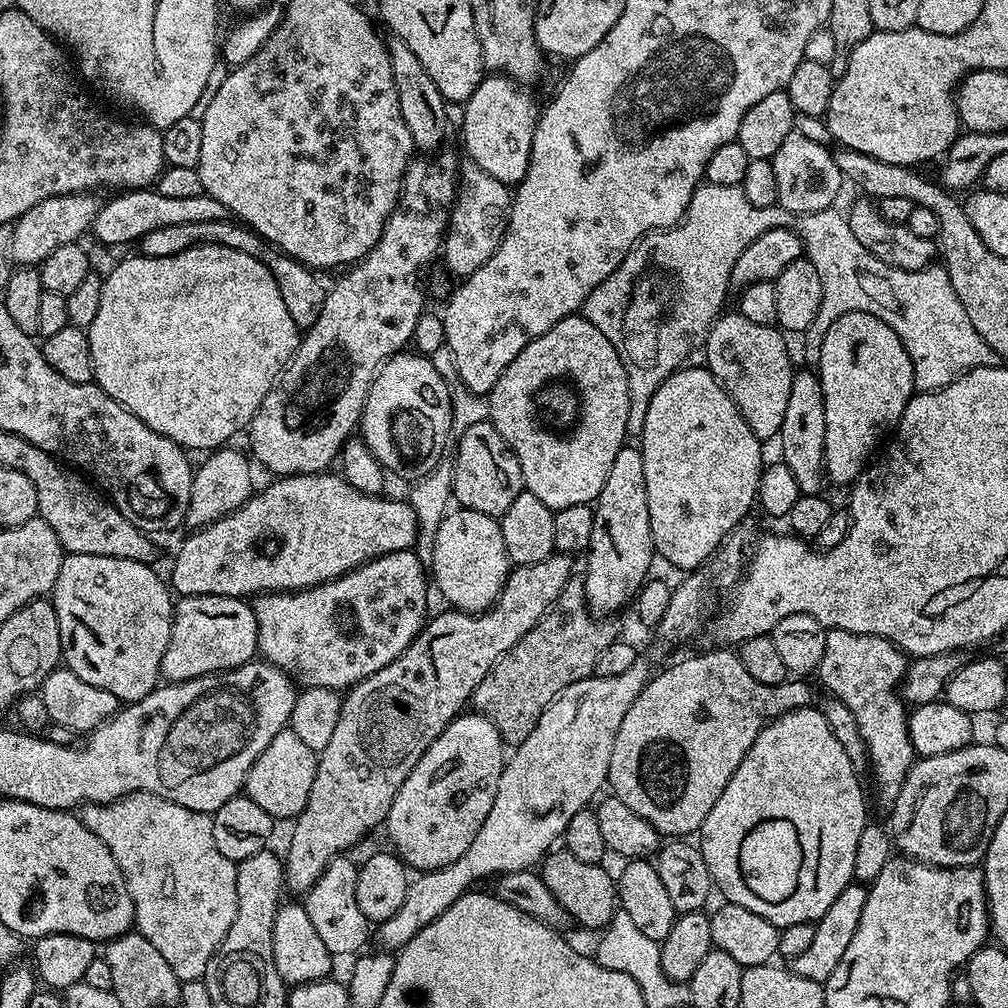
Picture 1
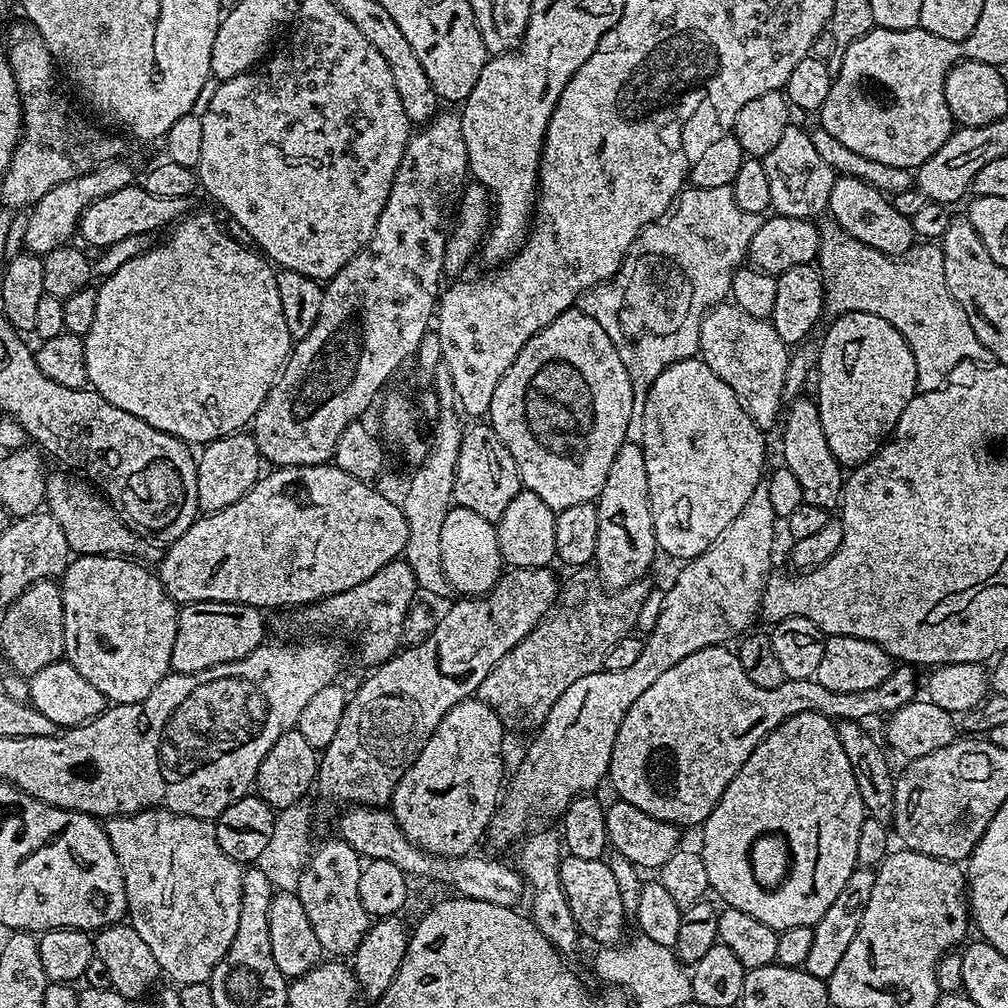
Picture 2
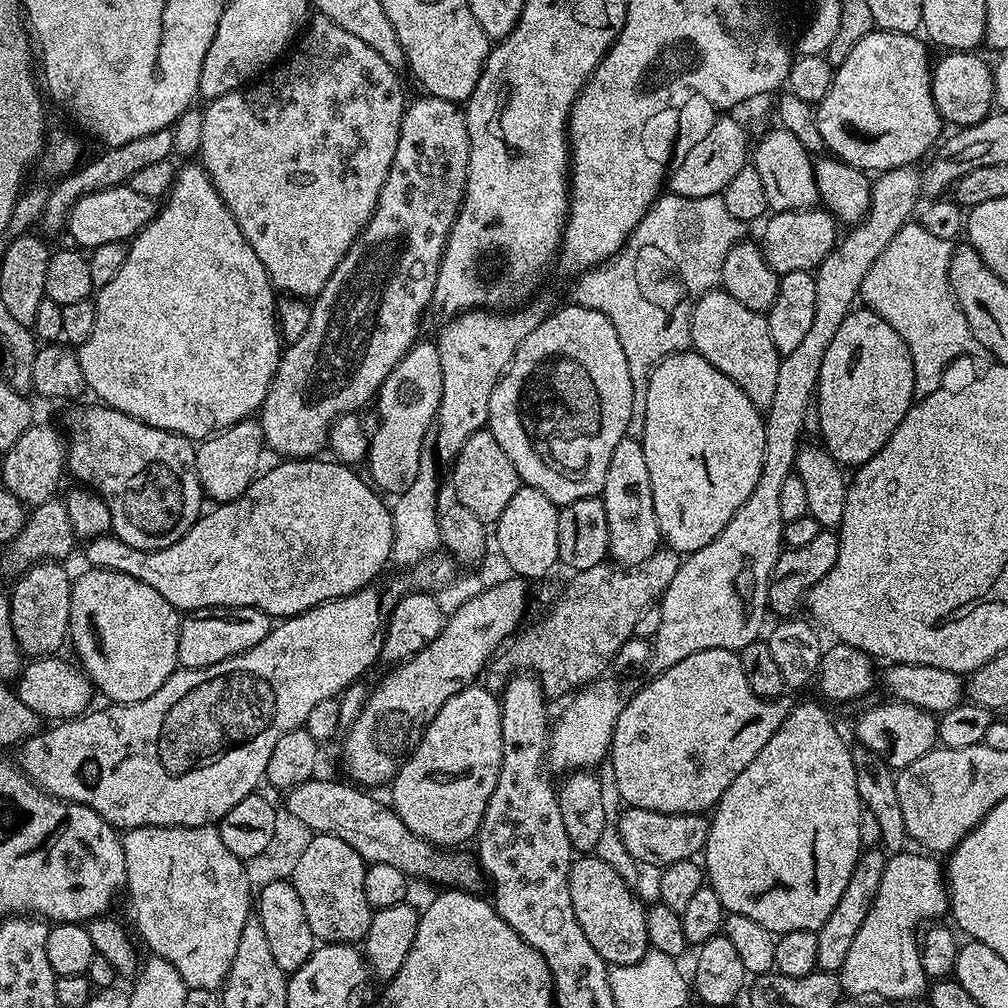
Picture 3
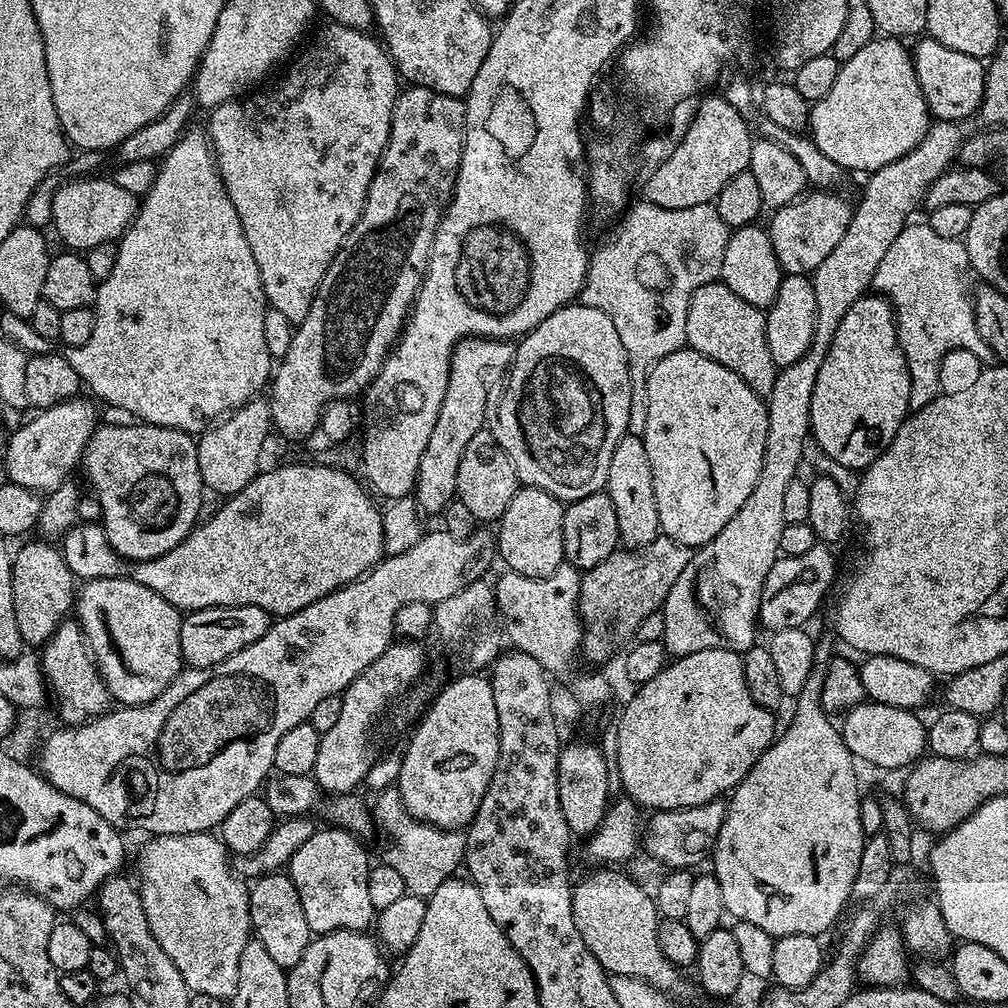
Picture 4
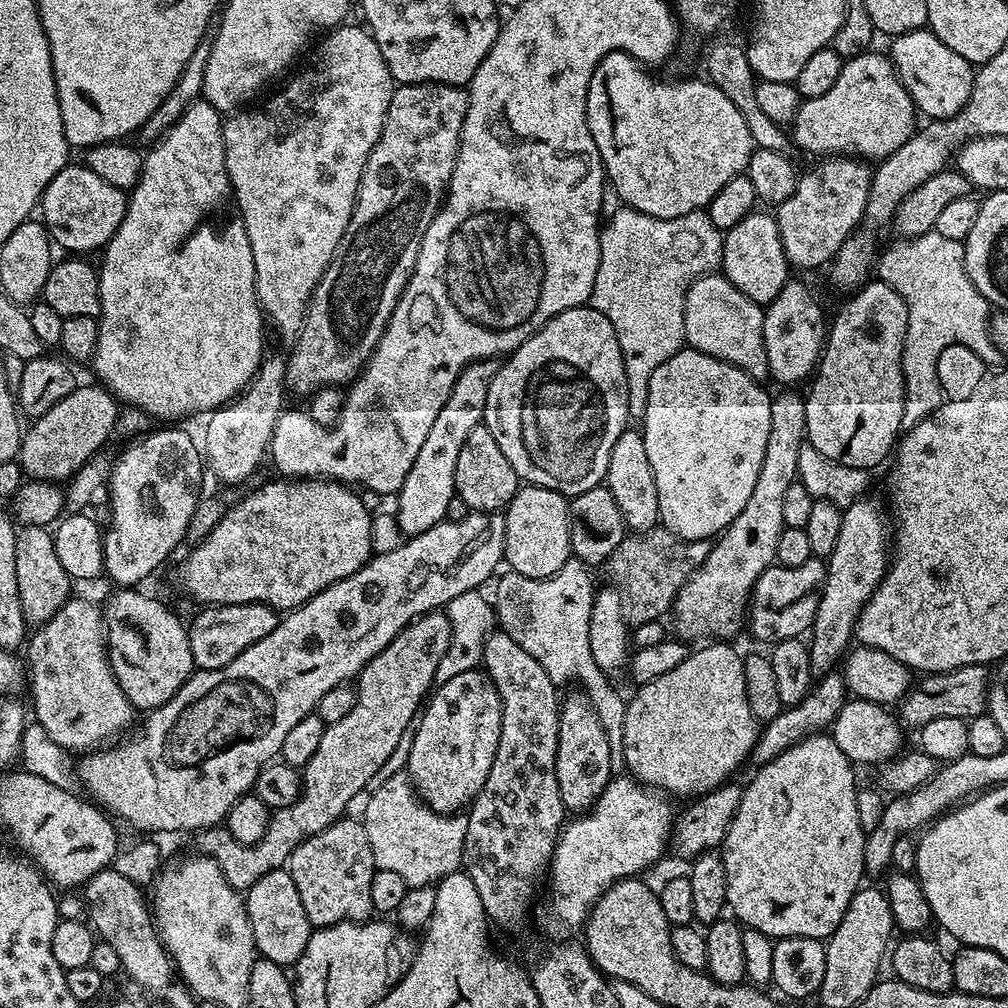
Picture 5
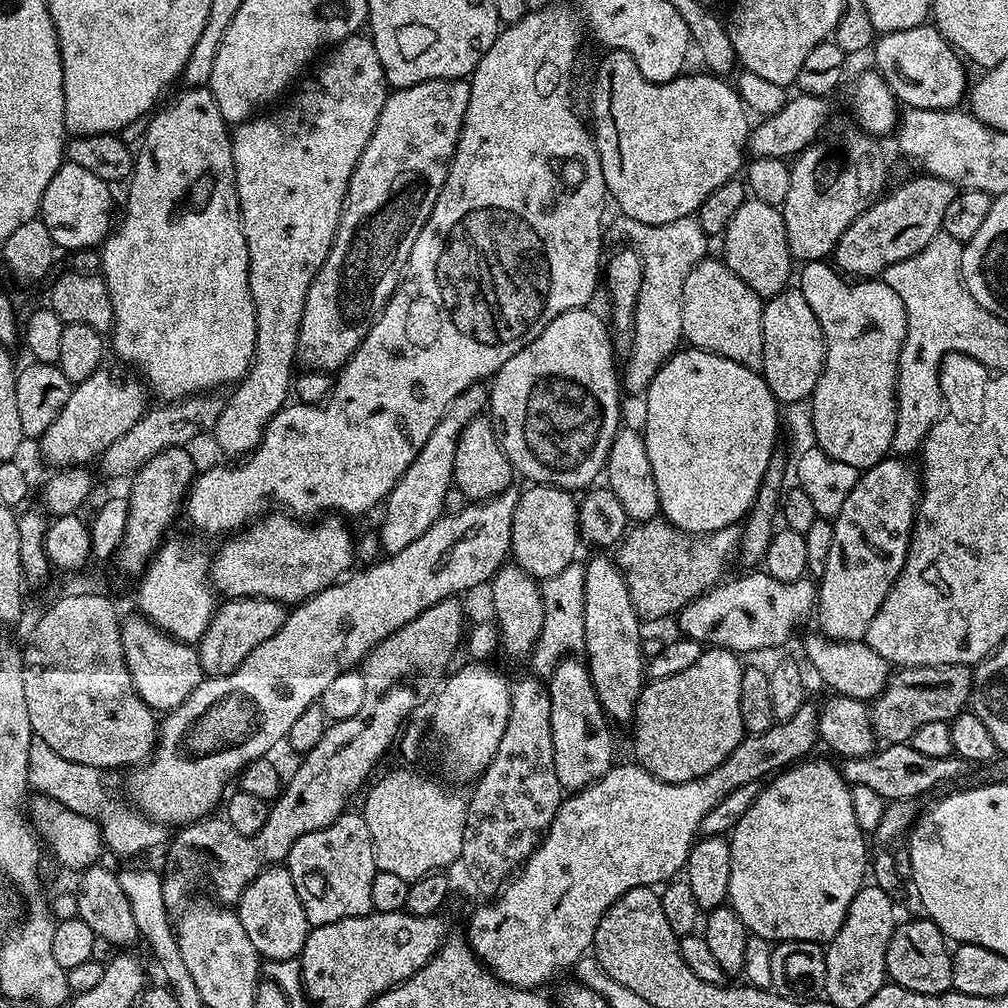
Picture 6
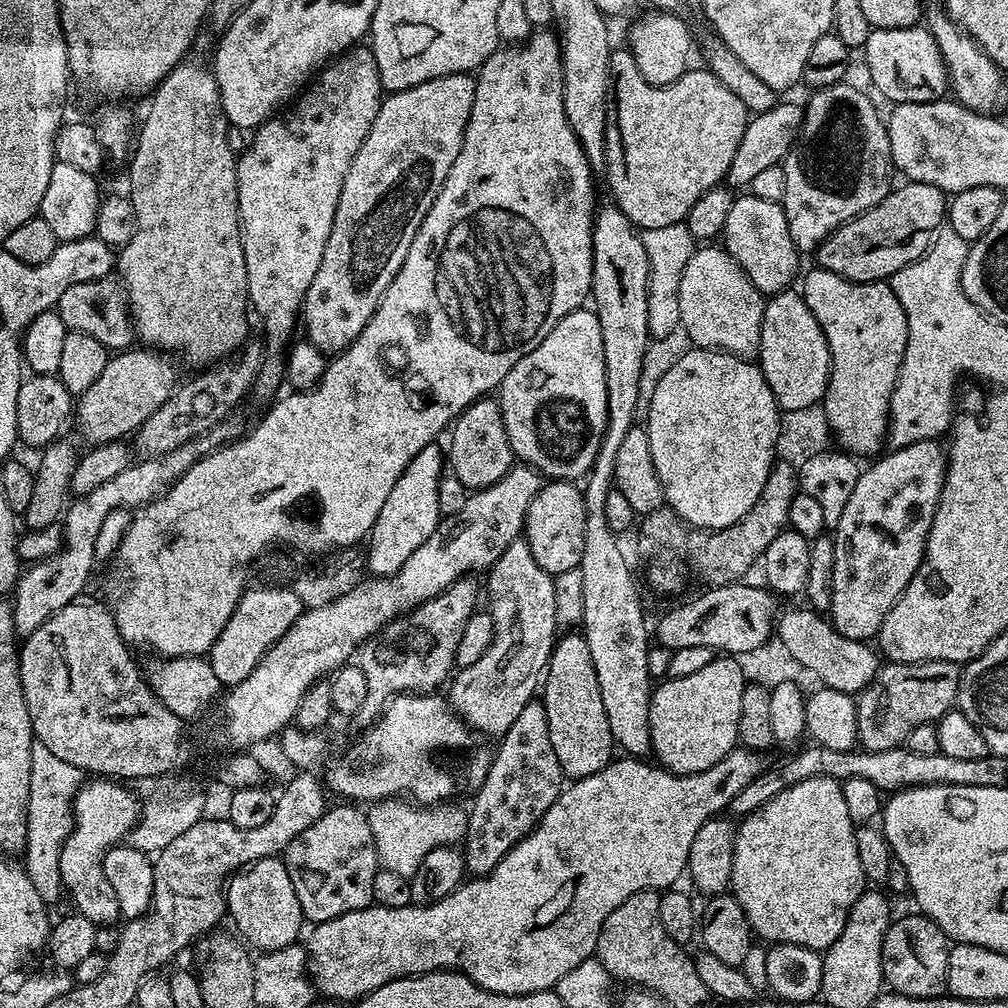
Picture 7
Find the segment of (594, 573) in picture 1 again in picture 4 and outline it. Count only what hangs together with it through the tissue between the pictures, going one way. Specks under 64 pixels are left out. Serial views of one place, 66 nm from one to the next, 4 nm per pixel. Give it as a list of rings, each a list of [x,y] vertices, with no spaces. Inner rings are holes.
[[[623,436],[618,446],[614,446],[606,491],[610,502],[614,502],[616,507],[620,544],[625,549],[645,548],[649,542],[661,535],[658,506],[654,502],[654,474],[650,470],[650,457],[646,455],[643,436]]]

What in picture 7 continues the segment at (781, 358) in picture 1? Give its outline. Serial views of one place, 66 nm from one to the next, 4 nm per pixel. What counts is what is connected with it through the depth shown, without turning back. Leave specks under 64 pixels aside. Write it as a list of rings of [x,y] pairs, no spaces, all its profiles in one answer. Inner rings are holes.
[[[722,246],[697,247],[690,262],[686,262],[686,270],[682,270],[682,282],[678,286],[678,314],[680,328],[688,335],[689,345],[708,348],[712,352],[729,352],[732,356],[755,361],[760,354],[765,303],[765,297],[756,289],[754,282],[746,278],[742,266],[738,266],[738,262],[734,262],[732,255]]]

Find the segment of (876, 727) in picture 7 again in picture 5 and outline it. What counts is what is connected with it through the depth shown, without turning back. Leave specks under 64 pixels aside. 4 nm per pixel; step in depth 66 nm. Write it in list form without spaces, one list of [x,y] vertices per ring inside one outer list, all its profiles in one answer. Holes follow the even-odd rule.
[[[967,664],[949,672],[934,672],[917,679],[898,705],[898,719],[905,729],[919,730],[934,718],[969,718],[988,707],[990,672],[983,664]]]

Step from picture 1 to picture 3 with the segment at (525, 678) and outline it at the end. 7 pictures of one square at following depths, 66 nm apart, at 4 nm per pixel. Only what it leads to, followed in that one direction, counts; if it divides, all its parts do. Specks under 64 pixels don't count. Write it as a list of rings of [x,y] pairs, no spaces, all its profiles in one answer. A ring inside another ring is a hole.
[[[664,546],[641,564],[623,568],[605,562],[575,573],[552,613],[525,636],[517,635],[491,661],[486,672],[488,691],[499,693],[517,670],[535,670],[548,698],[567,697],[573,690],[601,679],[607,673],[604,671],[613,667],[618,650],[636,635],[638,618],[642,618],[645,610],[653,607],[670,586],[674,574],[678,574],[681,559],[681,553]]]

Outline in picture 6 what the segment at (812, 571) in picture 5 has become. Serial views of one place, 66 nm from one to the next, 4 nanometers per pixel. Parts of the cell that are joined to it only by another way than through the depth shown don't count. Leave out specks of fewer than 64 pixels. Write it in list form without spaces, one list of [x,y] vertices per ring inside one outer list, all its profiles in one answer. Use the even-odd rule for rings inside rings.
[[[752,570],[749,576],[740,576],[737,580],[725,579],[697,600],[692,600],[678,613],[680,628],[685,637],[697,640],[701,646],[729,648],[731,652],[760,652],[763,648],[776,648],[784,644],[796,632],[796,627],[817,611],[817,585],[805,578],[794,582],[780,582],[763,570]]]

